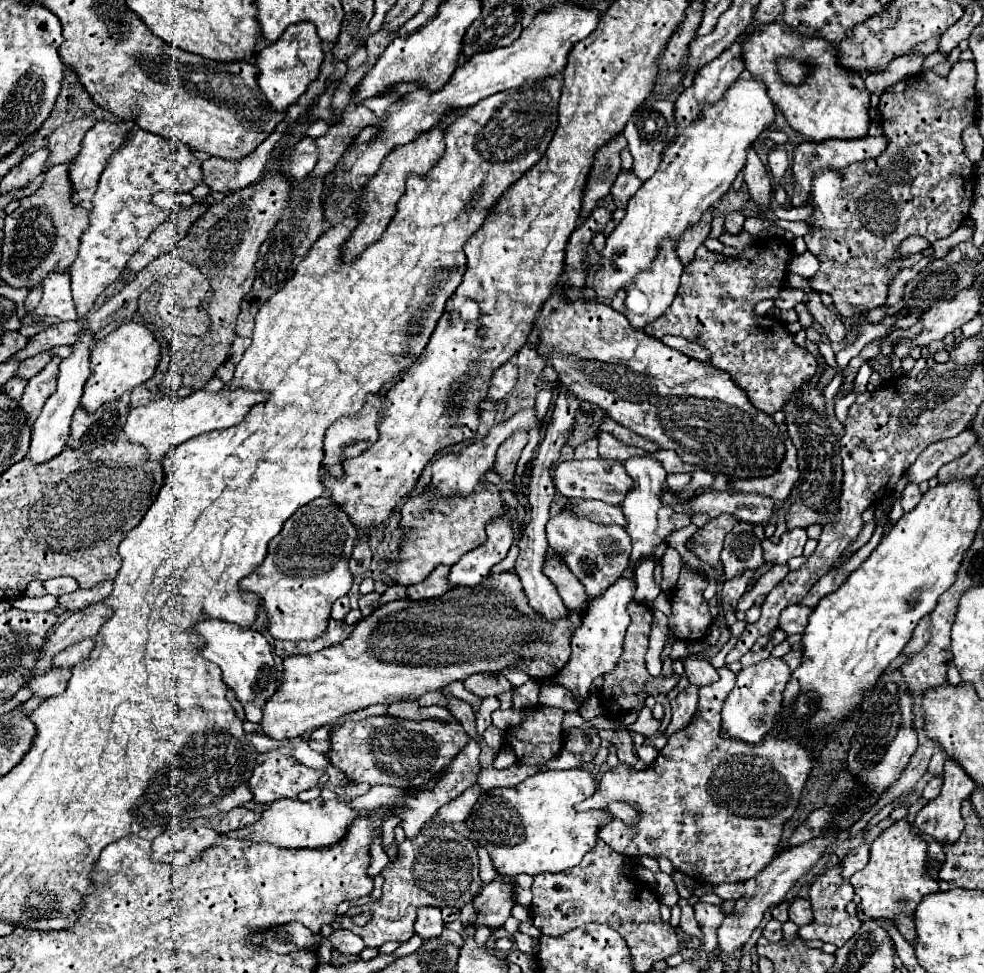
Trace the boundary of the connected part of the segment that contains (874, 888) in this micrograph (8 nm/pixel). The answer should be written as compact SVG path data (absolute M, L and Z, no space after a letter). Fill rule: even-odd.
M902 818L902 820L896 820L890 828L886 828L874 840L874 844L870 848L868 864L850 878L856 894L862 898L864 914L868 918L898 920L896 928L910 944L914 944L914 940L916 940L912 914L914 914L920 898L926 894L938 892L938 882L934 878L928 878L928 874L924 870L926 858L928 858L928 844L920 836L912 834L912 822ZM900 898L904 898L908 902L902 908L898 906Z

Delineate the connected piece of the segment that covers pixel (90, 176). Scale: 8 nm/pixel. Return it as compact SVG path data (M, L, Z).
M100 120L96 122L84 136L82 140L82 150L78 154L78 158L74 160L74 164L70 166L70 180L74 184L74 204L76 206L82 206L86 210L92 210L92 196L96 192L96 186L98 186L98 178L106 166L106 160L110 158L110 154L122 144L122 140L126 138L126 134L136 126L134 120L118 120L118 122L106 122L106 120Z

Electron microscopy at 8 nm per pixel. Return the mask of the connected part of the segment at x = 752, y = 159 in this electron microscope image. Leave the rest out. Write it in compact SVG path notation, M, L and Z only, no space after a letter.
M754 146L748 150L748 160L746 160L746 166L742 168L742 174L744 174L744 182L748 184L748 192L752 200L760 204L760 210L768 210L772 184L770 184L770 176L762 160L758 158Z

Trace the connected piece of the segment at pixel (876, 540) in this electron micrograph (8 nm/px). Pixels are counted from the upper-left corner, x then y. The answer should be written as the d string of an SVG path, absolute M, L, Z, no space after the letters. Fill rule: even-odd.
M884 522L876 526L876 530L874 530L874 534L872 534L872 540L870 540L866 546L862 546L856 554L852 554L852 558L850 558L840 570L830 570L828 574L824 574L824 576L816 582L816 586L810 588L810 592L806 594L806 598L804 598L800 604L808 606L808 608L814 608L822 596L826 596L828 592L836 590L836 588L870 556L870 552L880 544L880 540L882 540L882 526L884 526Z

